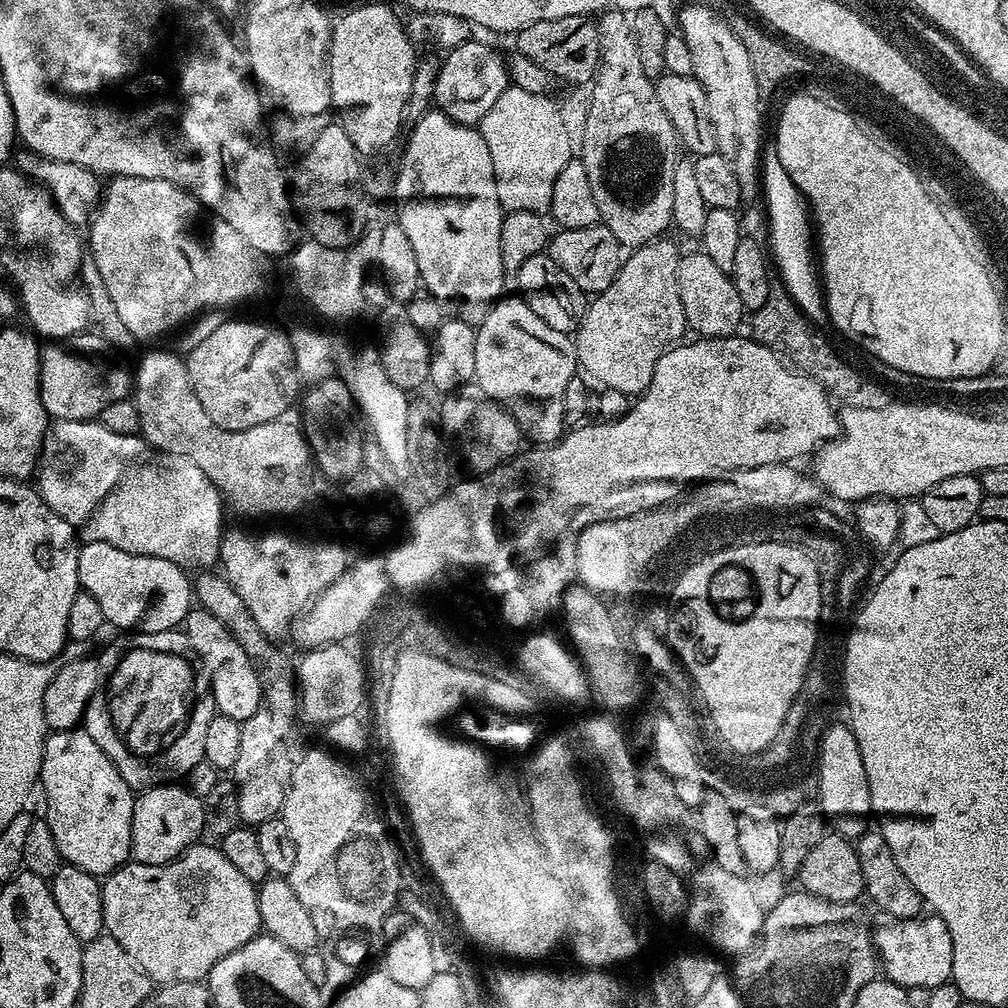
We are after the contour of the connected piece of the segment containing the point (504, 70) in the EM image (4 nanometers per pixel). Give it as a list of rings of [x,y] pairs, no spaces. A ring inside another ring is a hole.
[[[473,38],[458,46],[447,49],[448,56],[438,64],[436,85],[434,86],[434,104],[439,111],[445,112],[450,119],[459,124],[479,125],[486,114],[490,114],[490,106],[502,98],[502,94],[510,87],[510,73],[505,57],[499,56],[488,44],[479,38]]]

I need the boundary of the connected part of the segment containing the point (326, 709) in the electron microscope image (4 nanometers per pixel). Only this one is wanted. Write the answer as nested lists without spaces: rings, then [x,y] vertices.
[[[343,643],[324,644],[320,648],[309,648],[303,653],[304,656],[295,665],[296,683],[298,685],[298,716],[308,724],[320,724],[327,726],[338,718],[355,716],[361,710],[360,703],[366,700],[366,668],[363,663],[356,661],[356,656],[350,649],[344,648]]]

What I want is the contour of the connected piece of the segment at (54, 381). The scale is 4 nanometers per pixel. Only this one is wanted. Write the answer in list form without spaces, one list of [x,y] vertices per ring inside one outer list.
[[[92,330],[48,342],[40,350],[40,397],[42,406],[53,421],[96,420],[110,402],[129,399],[134,376],[124,369],[116,352]]]

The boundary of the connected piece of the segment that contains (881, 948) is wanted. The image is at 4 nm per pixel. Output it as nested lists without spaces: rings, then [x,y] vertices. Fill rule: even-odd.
[[[921,914],[911,920],[887,921],[874,932],[876,955],[882,965],[882,972],[887,979],[907,990],[914,986],[937,988],[952,979],[952,943],[950,930],[934,914]]]

